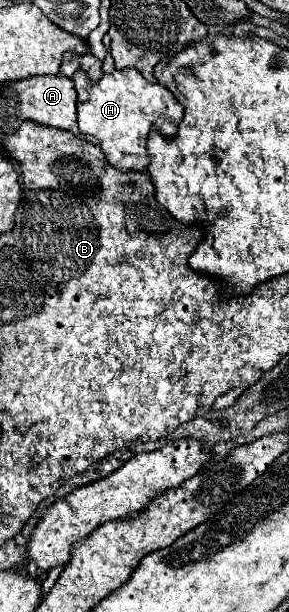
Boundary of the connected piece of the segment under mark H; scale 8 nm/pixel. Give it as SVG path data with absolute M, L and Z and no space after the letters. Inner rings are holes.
M136 69L114 71L110 75L104 75L98 83L92 83L84 71L76 71L72 81L78 93L76 111L80 131L98 139L98 145L106 153L110 163L124 173L146 171L150 163L146 141L152 129L168 139L178 131L184 107L168 89L164 89L160 83L146 81Z

